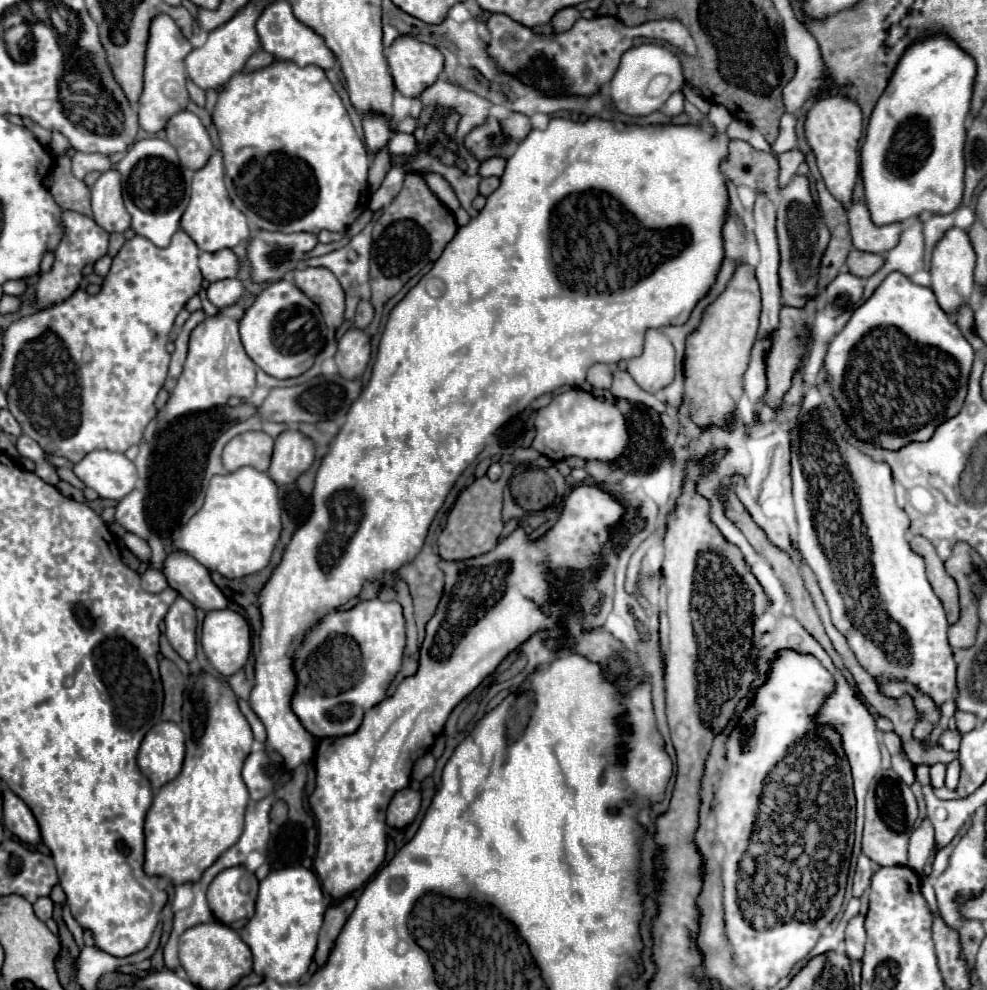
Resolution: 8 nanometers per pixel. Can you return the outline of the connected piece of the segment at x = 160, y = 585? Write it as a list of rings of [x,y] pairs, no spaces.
[[[147,568],[147,572],[141,576],[141,586],[147,590],[147,592],[153,592],[153,594],[157,594],[157,592],[163,592],[165,588],[167,588],[167,584],[165,584],[165,576],[159,572],[159,570],[155,570],[155,568]]]

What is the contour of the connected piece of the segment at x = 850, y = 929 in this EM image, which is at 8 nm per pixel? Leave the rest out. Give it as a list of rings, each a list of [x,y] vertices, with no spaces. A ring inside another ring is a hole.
[[[855,916],[849,926],[847,926],[847,938],[845,938],[845,954],[851,960],[851,964],[859,962],[863,956],[863,946],[865,946],[865,926],[863,918]]]

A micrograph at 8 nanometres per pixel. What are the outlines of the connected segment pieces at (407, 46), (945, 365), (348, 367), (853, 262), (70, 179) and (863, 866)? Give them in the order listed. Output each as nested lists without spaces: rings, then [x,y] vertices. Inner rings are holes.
[[[401,36],[391,44],[387,64],[395,88],[403,96],[417,98],[443,70],[443,54],[435,46],[413,36]]]
[[[899,272],[887,276],[877,292],[853,312],[851,320],[835,336],[825,356],[833,396],[843,408],[853,434],[863,440],[877,440],[889,450],[897,450],[913,440],[929,440],[939,424],[961,410],[971,364],[971,344],[963,338],[951,316],[941,310],[933,290],[913,284]]]
[[[351,328],[345,332],[345,336],[339,340],[339,348],[335,354],[335,364],[339,368],[339,374],[347,380],[359,378],[371,358],[371,344],[369,336],[363,330]]]
[[[853,250],[847,258],[849,272],[853,272],[855,276],[861,276],[861,278],[873,276],[883,264],[885,264],[885,260],[881,254],[869,254],[869,252],[861,252],[861,250]]]
[[[63,156],[57,160],[57,166],[53,170],[51,192],[63,210],[73,210],[73,212],[91,216],[91,202],[89,202],[91,192],[83,180],[77,180],[71,174],[69,156]]]
[[[861,854],[853,878],[853,896],[861,898],[861,894],[867,890],[869,884],[871,884],[871,860],[865,854]]]

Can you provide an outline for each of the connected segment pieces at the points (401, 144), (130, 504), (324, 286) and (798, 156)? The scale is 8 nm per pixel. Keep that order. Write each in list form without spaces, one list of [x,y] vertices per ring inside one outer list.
[[[395,132],[395,136],[389,142],[389,152],[391,154],[401,154],[401,152],[413,152],[417,146],[415,136],[413,134],[403,134],[403,132]]]
[[[133,490],[129,496],[125,496],[115,506],[115,522],[121,524],[127,532],[137,534],[139,538],[149,538],[149,526],[145,522],[143,514],[143,494],[139,490]]]
[[[327,268],[297,270],[295,284],[321,308],[325,316],[325,324],[329,328],[341,326],[343,312],[345,312],[345,294],[331,270]]]
[[[797,148],[789,150],[789,152],[783,152],[783,154],[777,154],[779,158],[779,166],[781,166],[781,174],[779,174],[779,188],[783,188],[797,172],[799,164],[805,160],[805,154]]]

